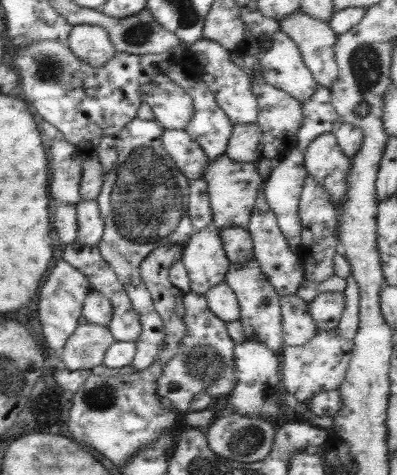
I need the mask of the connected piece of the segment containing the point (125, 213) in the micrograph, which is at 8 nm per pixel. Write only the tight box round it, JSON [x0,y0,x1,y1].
[95,117,194,371]

